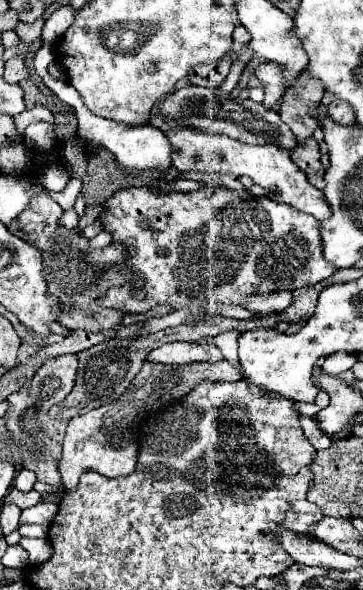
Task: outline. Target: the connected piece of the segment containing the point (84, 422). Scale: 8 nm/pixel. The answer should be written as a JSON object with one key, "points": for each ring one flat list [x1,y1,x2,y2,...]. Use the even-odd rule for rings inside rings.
{"points":[[145,361,141,371,131,381,127,393,123,393,121,401,109,403,107,407,99,407,85,415,73,417,67,427,67,435,63,441,63,457,59,461,61,483,67,491,75,491,81,473,95,471,105,477,125,477,135,471,137,463,137,435,141,417,157,411,159,407,185,397,199,381,241,381,243,373,239,367,231,365,229,361,219,363,205,363,193,361,187,365,163,365,163,363,149,363]]}

